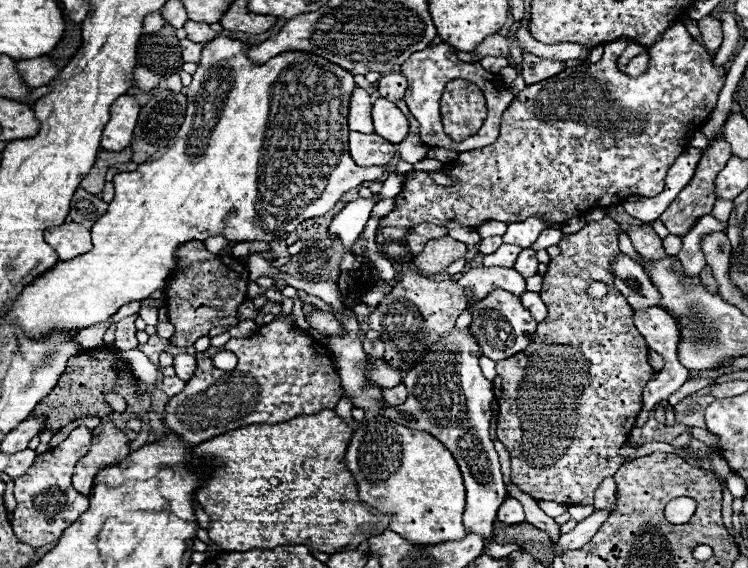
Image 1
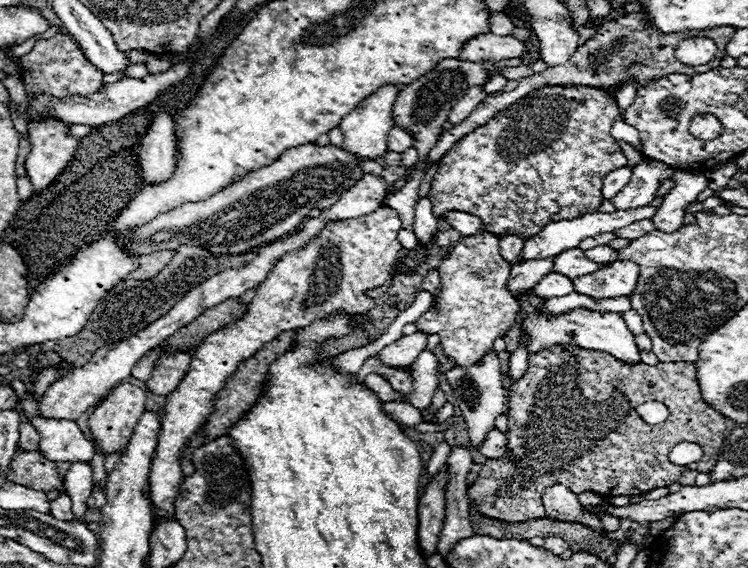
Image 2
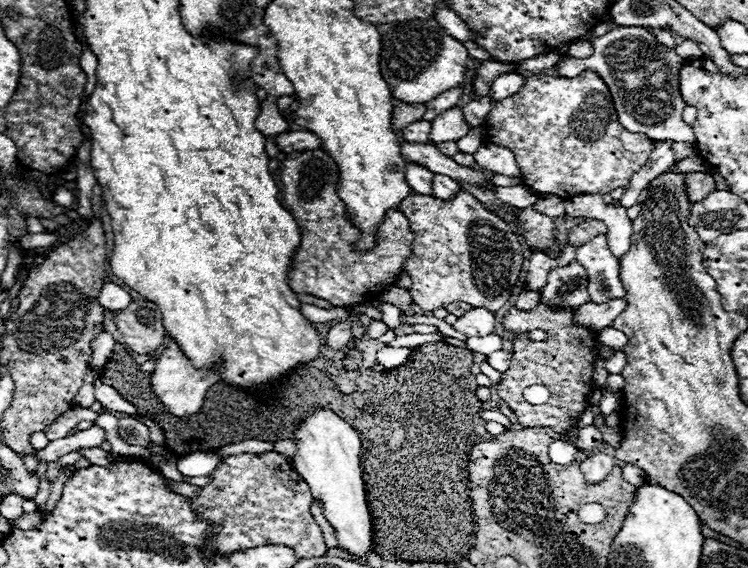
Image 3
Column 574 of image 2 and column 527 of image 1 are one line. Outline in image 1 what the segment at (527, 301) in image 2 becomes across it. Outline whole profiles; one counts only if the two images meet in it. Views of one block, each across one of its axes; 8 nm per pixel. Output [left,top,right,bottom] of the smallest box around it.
[470,290,536,360]

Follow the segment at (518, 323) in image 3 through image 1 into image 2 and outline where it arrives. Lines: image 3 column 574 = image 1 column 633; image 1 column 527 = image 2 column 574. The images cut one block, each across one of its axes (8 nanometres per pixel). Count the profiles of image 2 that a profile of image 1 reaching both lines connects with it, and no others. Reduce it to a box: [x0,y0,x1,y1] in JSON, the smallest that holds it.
[466,346,730,522]

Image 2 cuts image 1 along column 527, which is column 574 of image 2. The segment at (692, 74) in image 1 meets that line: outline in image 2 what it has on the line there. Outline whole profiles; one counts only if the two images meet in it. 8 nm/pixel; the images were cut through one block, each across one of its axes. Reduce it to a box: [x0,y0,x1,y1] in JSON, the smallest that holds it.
[428,86,626,238]

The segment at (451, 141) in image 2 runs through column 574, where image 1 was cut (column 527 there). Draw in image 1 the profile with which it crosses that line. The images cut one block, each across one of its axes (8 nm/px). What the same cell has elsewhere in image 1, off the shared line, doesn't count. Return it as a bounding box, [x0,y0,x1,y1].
[520,52,566,84]

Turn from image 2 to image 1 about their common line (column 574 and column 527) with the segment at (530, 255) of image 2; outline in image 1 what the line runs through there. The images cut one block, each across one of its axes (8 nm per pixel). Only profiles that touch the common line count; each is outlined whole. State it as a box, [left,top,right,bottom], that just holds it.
[504,218,560,248]

